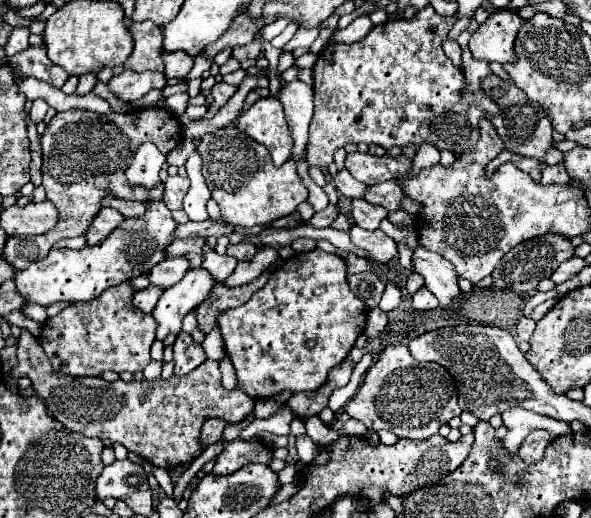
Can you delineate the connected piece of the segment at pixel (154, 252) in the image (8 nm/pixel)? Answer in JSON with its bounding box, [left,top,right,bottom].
[16,203,176,305]

